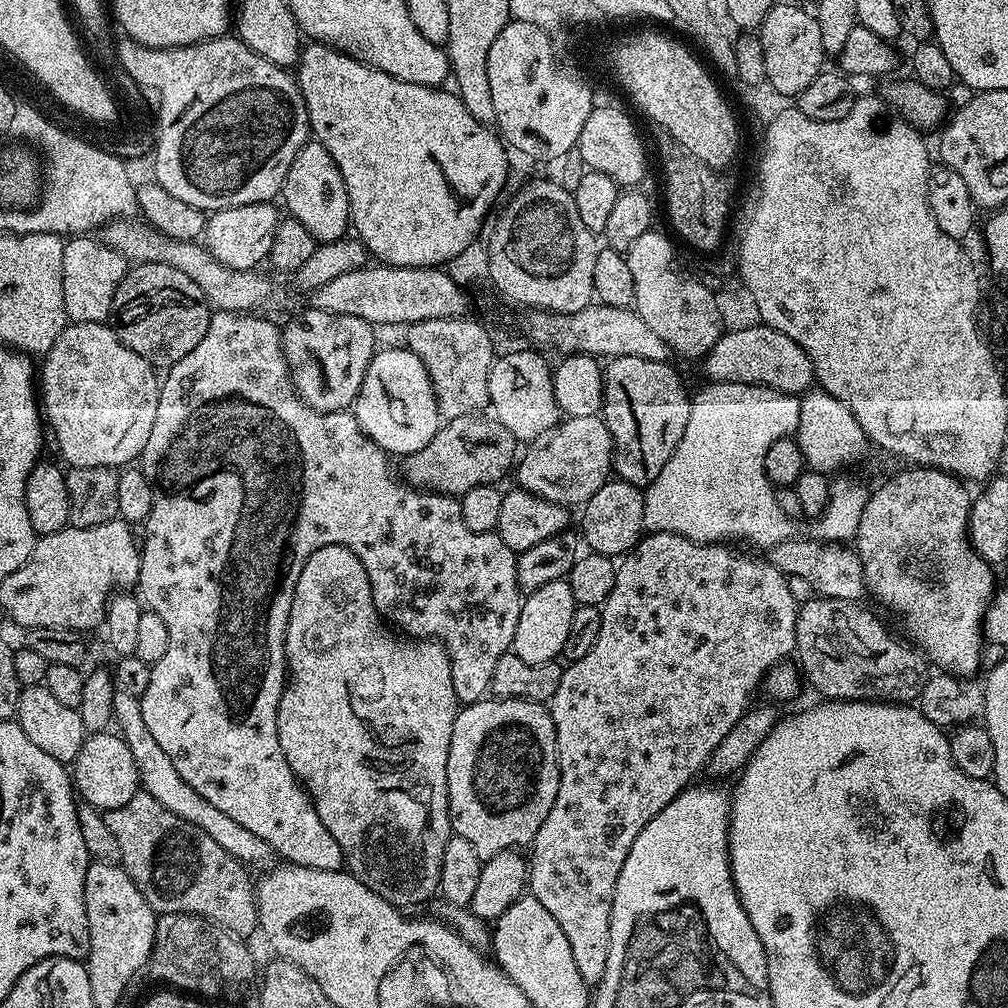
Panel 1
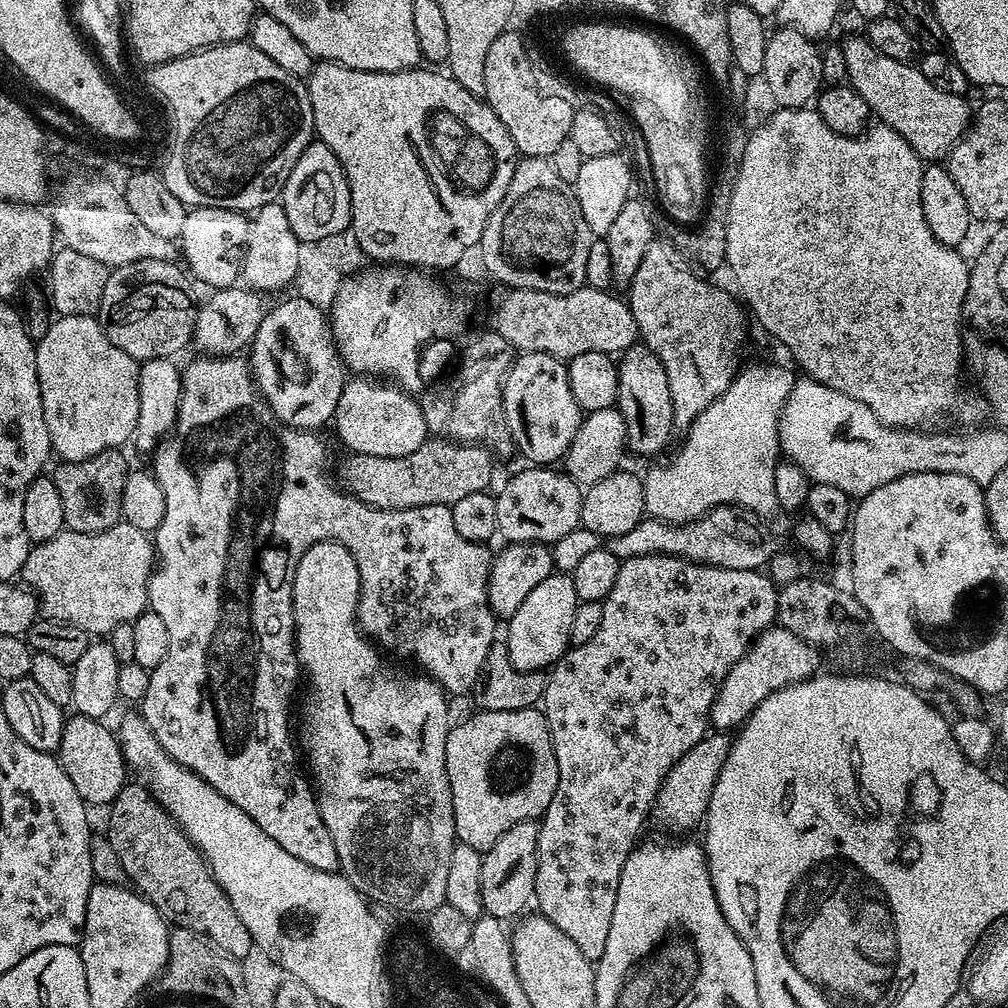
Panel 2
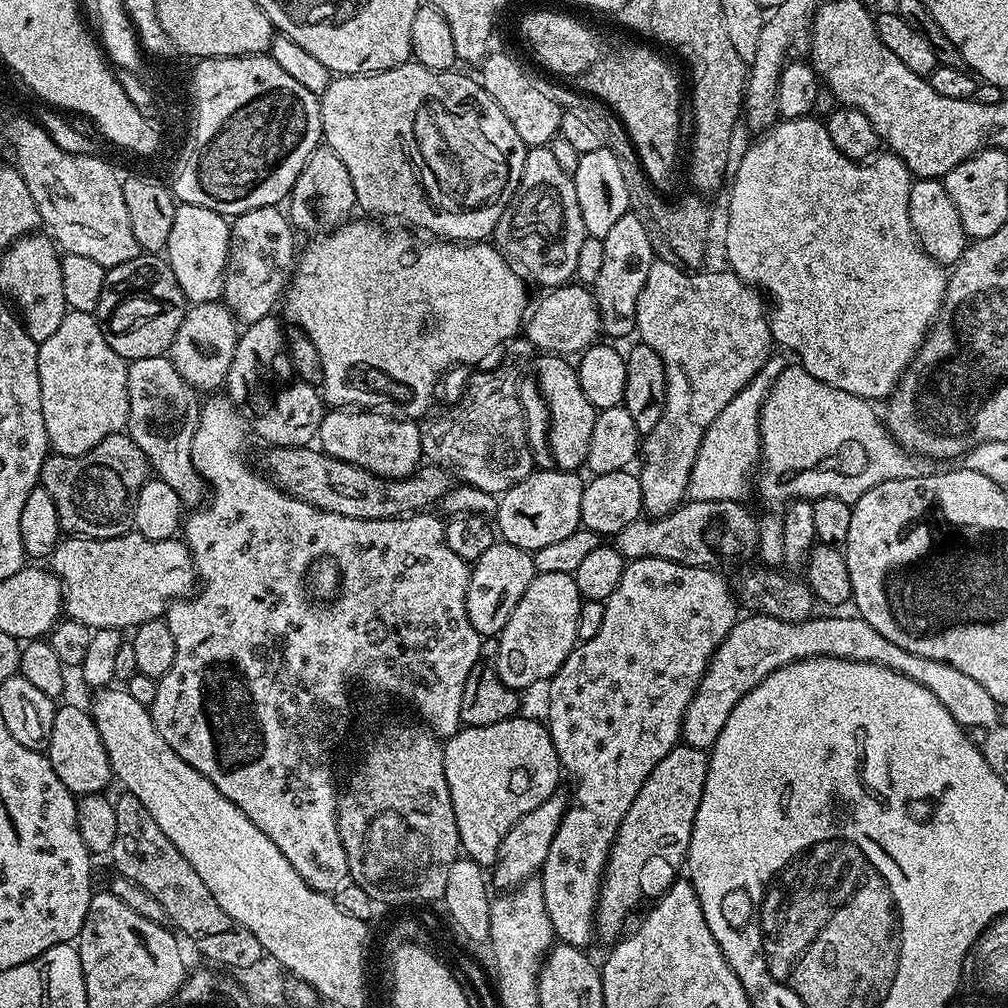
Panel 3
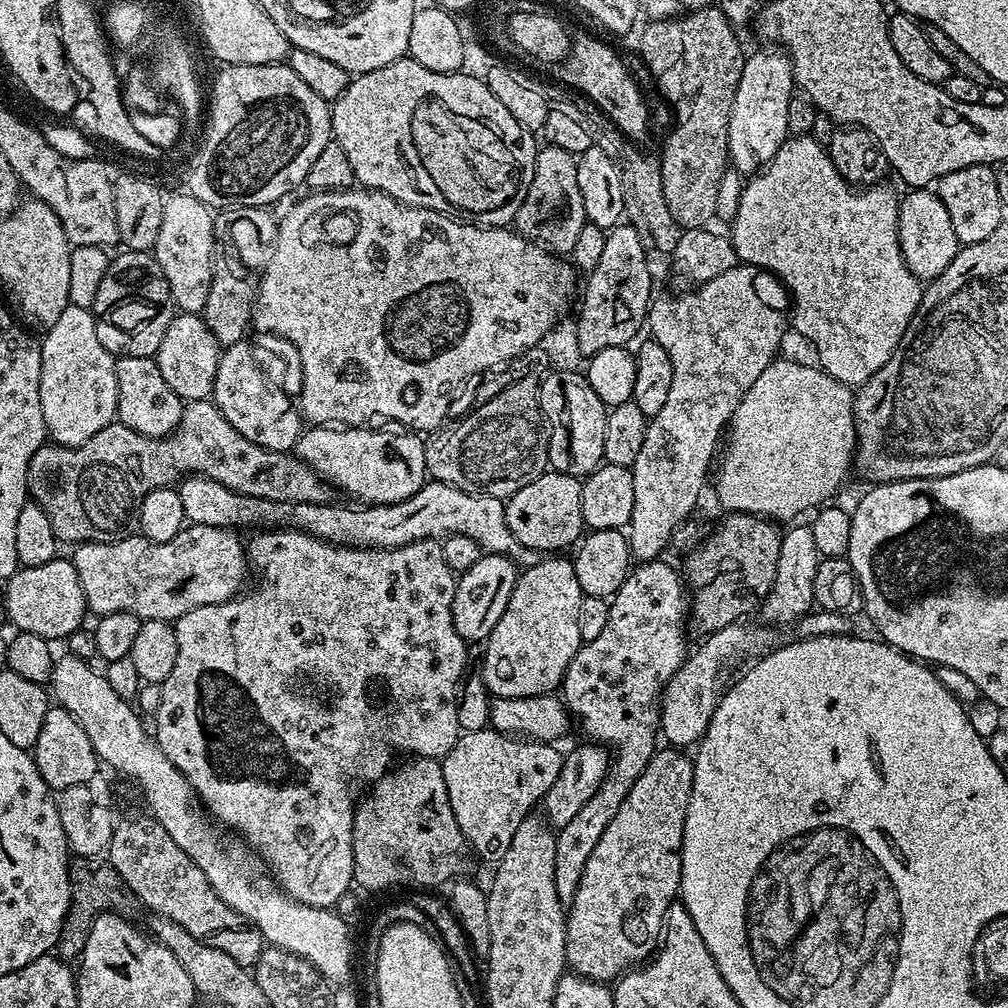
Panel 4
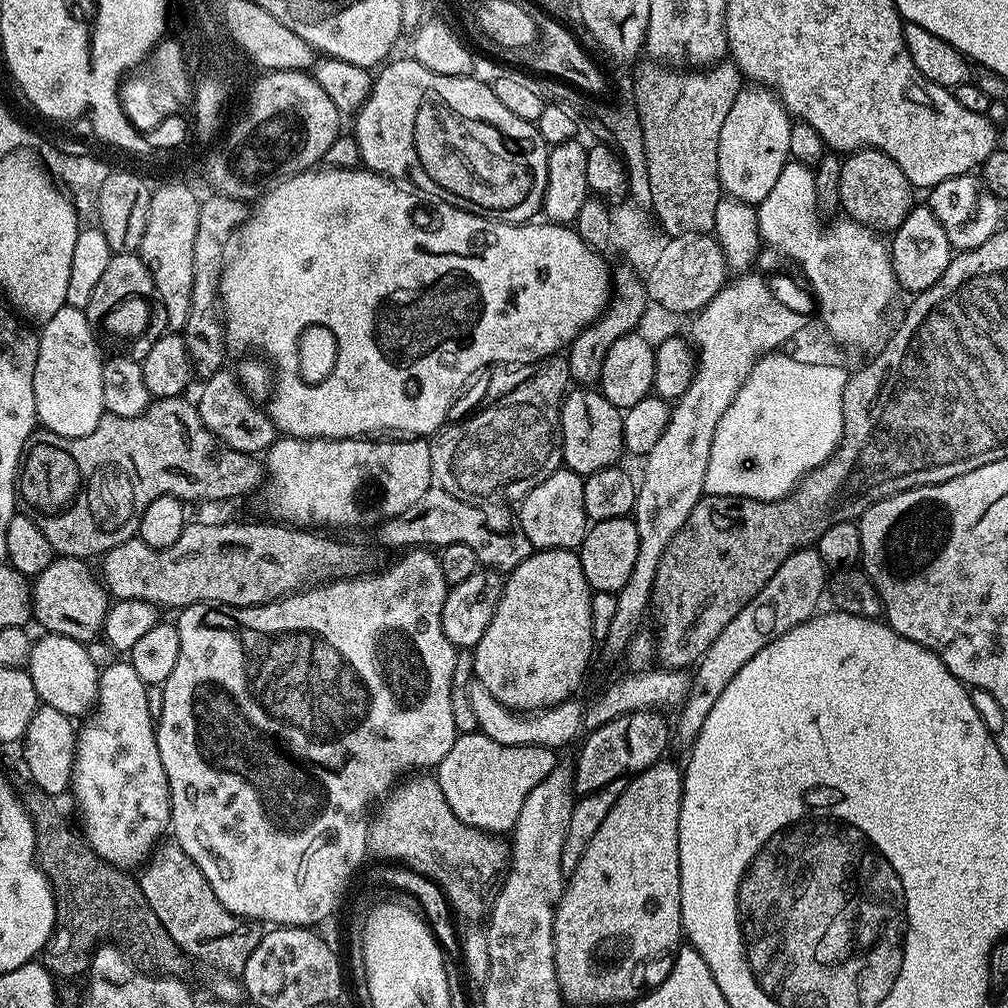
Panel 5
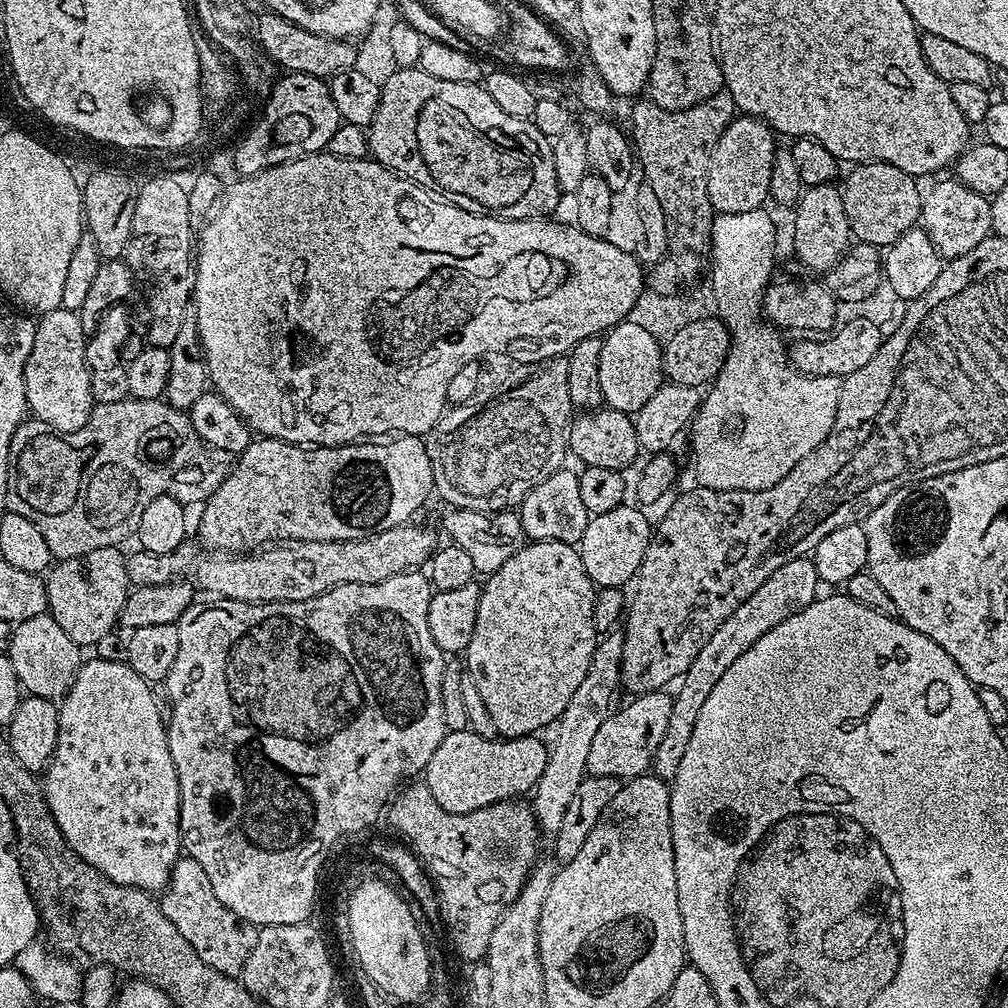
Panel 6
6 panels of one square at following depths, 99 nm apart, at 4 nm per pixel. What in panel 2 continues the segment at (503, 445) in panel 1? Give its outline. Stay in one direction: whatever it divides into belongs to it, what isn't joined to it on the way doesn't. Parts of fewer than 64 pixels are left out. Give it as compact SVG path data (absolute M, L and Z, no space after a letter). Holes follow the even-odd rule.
M429 438L422 446L418 446L418 450L410 454L402 454L398 458L382 458L361 452L348 454L345 457L340 464L340 469L337 472L335 469L334 472L339 487L343 488L348 495L358 497L362 503L382 510L406 510L439 504L451 506L461 498L468 497L469 494L489 491L488 483L492 480L492 459L494 459L493 453L487 447L479 444L458 444L455 440L443 438Z

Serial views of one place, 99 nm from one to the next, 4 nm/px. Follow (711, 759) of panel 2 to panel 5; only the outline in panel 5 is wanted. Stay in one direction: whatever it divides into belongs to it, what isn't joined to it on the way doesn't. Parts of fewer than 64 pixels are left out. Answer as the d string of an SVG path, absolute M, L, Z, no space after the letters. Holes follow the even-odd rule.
M661 758L648 768L635 773L628 780L626 790L614 802L610 814L602 821L602 826L590 838L590 846L582 854L578 866L567 877L564 892L560 902L555 907L553 918L553 944L556 958L557 982L560 983L560 993L565 1001L573 1000L576 1004L608 1004L611 1000L635 1001L645 991L657 988L670 974L672 961L682 944L682 929L680 926L680 859L678 858L678 818L680 817L680 803L684 793L684 777L681 765L671 764L668 758Z

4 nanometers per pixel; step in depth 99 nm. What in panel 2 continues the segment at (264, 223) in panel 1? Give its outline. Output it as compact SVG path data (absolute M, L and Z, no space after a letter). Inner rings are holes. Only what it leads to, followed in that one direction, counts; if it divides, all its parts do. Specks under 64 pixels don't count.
M192 208L178 241L187 271L193 277L196 275L202 283L209 284L209 289L233 287L242 276L249 227L250 220L245 213L231 212L225 208Z

